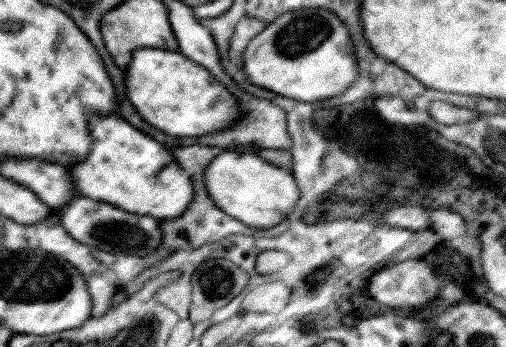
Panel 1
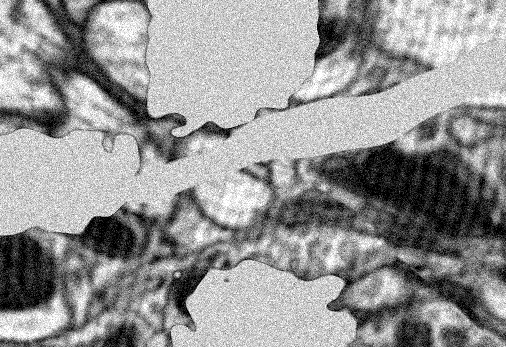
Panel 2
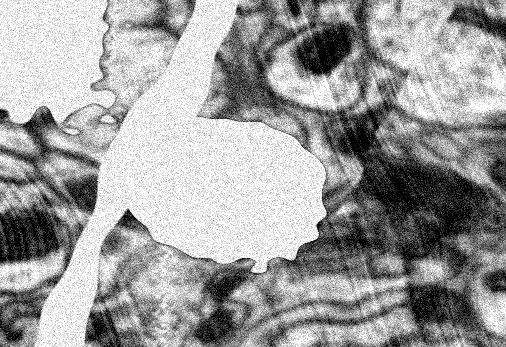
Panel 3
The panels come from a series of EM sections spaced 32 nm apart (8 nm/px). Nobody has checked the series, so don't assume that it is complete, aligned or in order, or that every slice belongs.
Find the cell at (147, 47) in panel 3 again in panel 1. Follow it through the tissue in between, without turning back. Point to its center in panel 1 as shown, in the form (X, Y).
(174, 95)

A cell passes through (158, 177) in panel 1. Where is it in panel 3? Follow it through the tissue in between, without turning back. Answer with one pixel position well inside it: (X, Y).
(89, 123)

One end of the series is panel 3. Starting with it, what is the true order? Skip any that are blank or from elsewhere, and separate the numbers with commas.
3, 2, 1

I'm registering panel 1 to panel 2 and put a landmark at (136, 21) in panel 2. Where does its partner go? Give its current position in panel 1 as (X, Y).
(174, 72)

